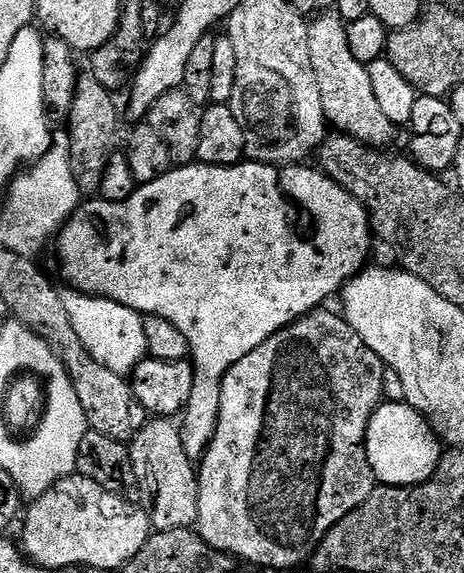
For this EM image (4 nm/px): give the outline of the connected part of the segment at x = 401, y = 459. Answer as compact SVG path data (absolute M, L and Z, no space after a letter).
M404 401L382 403L368 424L368 462L380 485L420 485L440 466L442 445L428 420Z

